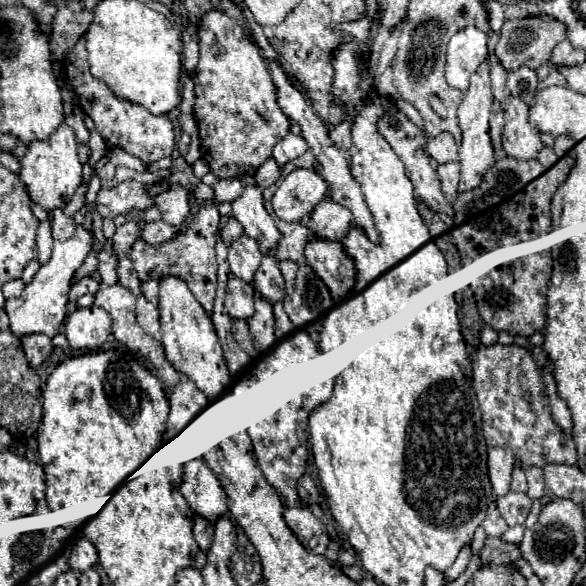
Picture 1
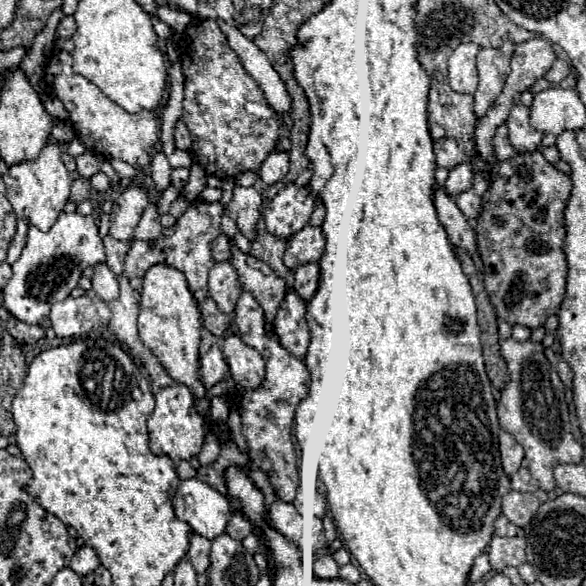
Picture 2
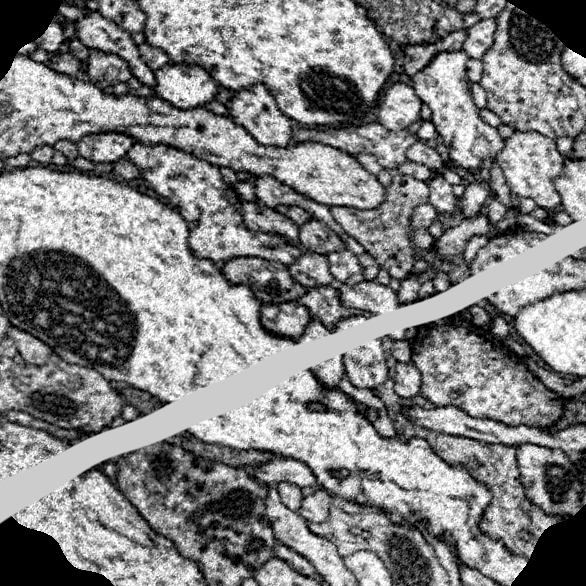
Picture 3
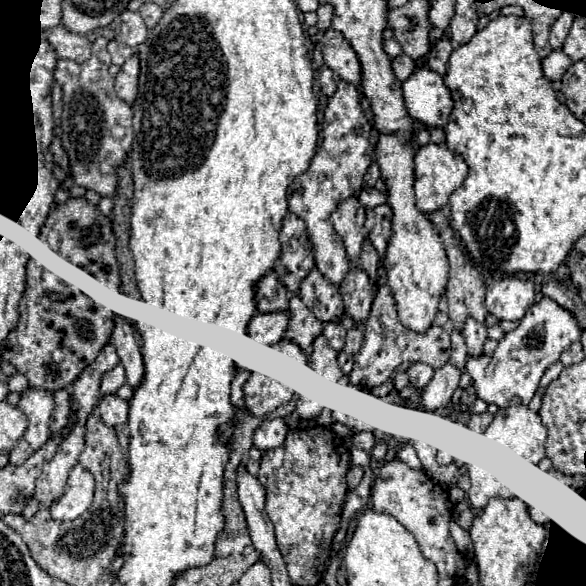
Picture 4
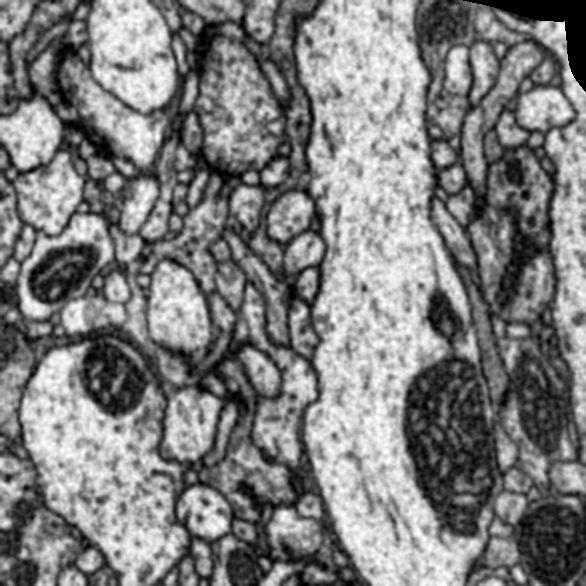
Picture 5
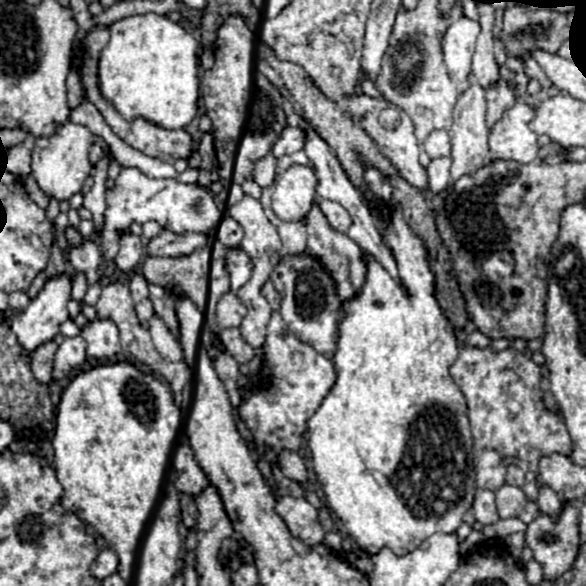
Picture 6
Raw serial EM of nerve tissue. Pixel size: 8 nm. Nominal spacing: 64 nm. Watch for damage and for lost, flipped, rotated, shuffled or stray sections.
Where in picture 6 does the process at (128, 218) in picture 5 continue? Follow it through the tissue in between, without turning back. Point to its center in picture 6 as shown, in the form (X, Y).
(131, 247)

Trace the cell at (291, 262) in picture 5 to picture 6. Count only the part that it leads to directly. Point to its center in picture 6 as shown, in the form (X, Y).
(339, 219)

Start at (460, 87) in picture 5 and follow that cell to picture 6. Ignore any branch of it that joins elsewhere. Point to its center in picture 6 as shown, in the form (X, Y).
(460, 42)

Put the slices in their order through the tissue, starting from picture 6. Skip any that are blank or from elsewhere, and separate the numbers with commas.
6, 1, 3, 4, 2, 5

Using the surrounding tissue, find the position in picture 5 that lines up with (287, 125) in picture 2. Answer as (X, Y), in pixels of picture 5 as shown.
(293, 126)

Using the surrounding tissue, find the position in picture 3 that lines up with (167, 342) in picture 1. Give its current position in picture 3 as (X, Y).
(331, 155)

